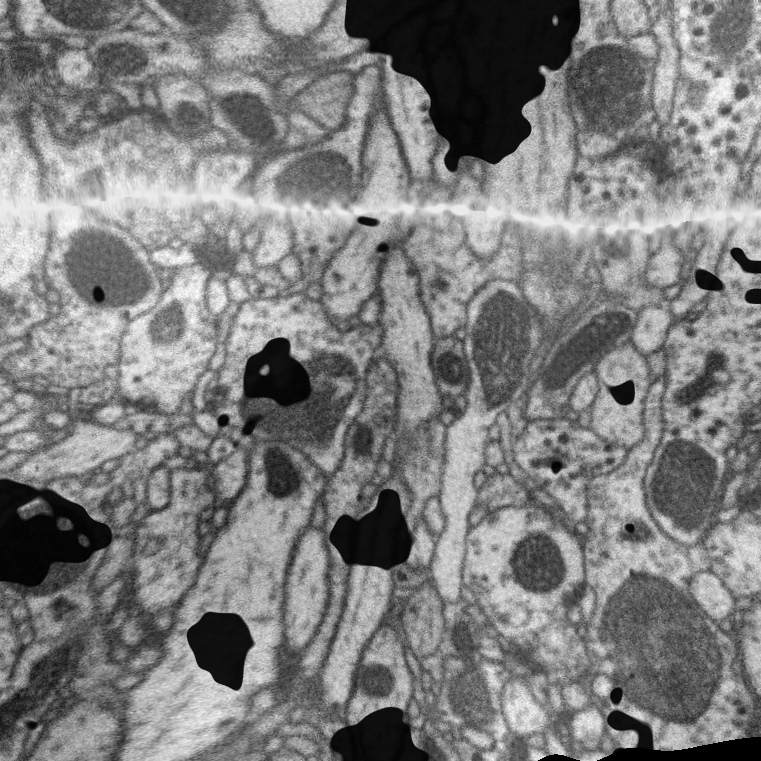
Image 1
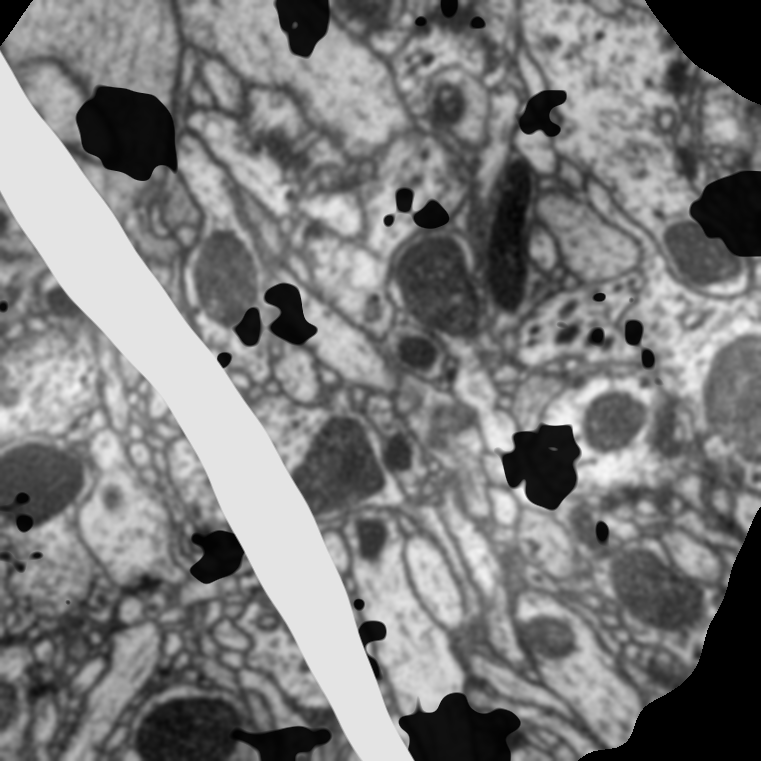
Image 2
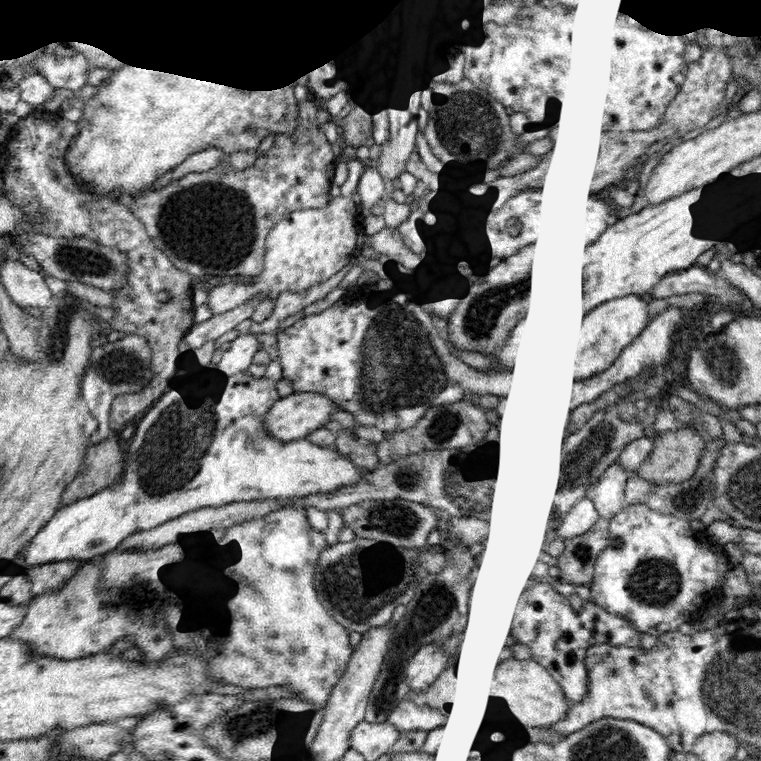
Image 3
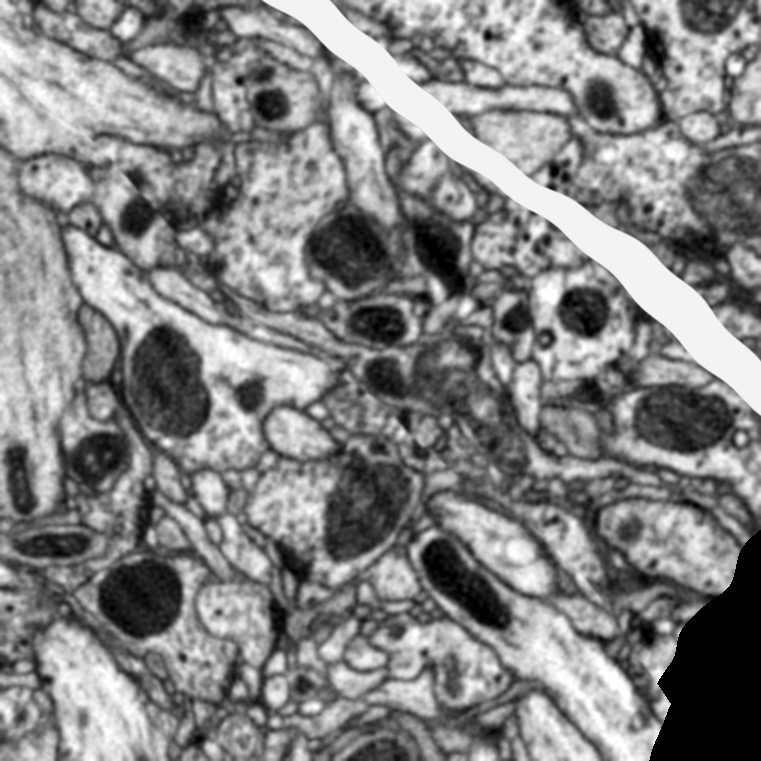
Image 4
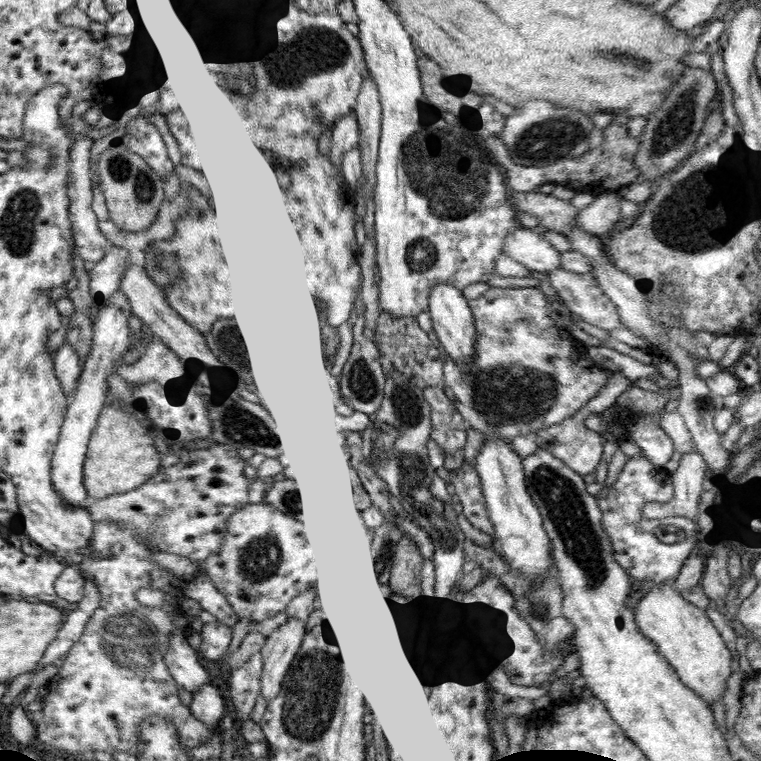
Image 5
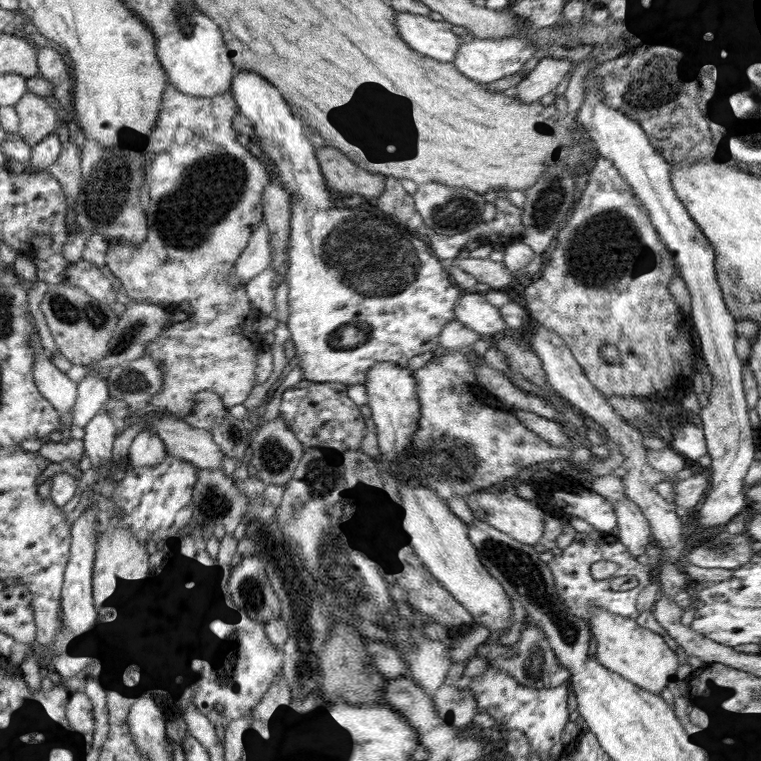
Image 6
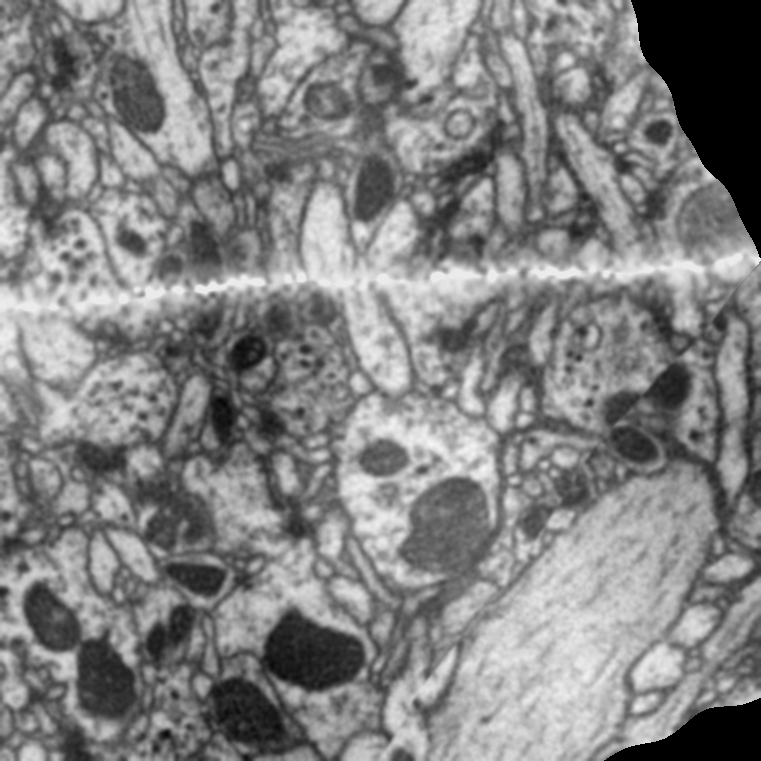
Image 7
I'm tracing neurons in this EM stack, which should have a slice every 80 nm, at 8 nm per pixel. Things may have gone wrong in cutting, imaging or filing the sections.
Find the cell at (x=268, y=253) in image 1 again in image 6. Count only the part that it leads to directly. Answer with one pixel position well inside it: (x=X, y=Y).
(x=473, y=310)

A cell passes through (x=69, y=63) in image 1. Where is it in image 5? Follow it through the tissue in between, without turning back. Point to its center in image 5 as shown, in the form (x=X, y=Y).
(x=697, y=8)

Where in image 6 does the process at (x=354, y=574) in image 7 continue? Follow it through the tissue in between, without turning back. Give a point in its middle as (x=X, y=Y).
(x=261, y=295)

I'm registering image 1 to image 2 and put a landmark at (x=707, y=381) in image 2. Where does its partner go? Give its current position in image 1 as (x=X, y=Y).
(x=618, y=593)

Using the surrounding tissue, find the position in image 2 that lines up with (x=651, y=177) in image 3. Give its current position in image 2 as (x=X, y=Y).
(x=340, y=757)

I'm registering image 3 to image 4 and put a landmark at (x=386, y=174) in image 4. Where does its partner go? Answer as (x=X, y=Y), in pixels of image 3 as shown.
(x=384, y=663)

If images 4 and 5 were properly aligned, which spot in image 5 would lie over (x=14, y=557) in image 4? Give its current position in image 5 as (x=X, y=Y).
(x=714, y=67)

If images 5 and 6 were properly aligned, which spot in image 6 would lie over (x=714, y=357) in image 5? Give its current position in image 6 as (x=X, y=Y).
(x=654, y=430)

